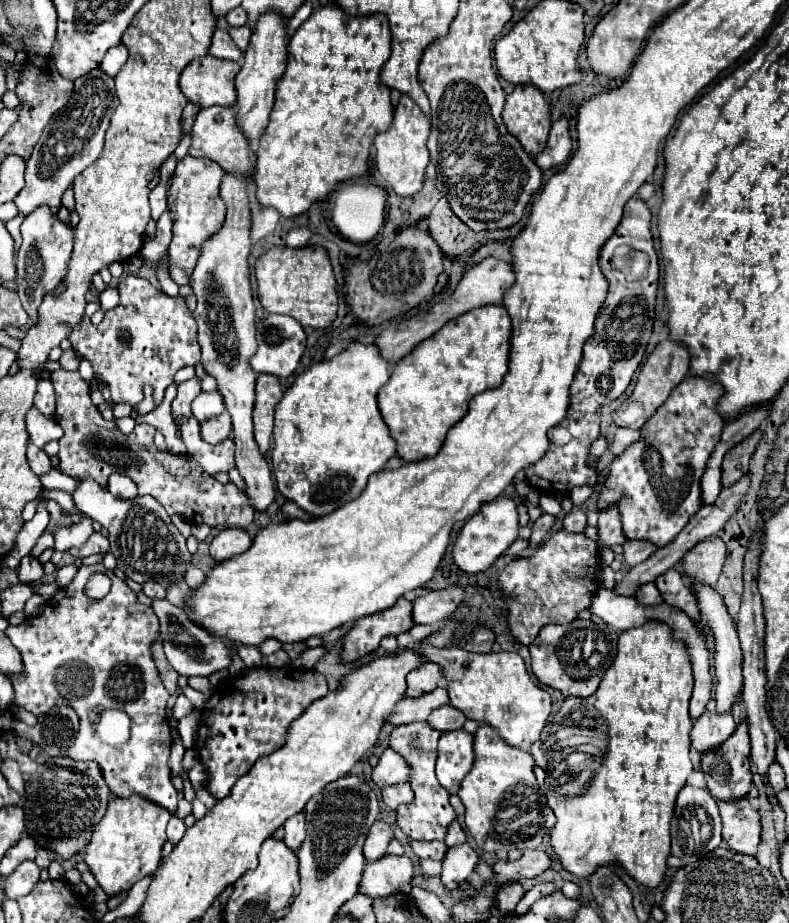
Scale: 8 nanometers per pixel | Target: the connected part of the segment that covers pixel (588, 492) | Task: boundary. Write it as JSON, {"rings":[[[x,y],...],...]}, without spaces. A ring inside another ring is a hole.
{"rings":[[[578,486],[578,488],[570,490],[570,500],[574,506],[578,506],[578,504],[586,502],[592,494],[596,494],[596,490],[592,486]]]}

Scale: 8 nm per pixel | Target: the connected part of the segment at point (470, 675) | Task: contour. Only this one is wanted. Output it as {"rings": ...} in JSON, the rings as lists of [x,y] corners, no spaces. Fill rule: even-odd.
{"rings":[[[440,622],[433,626],[414,625],[410,632],[396,636],[398,646],[418,650],[424,654],[427,662],[436,662],[444,668],[450,704],[462,710],[466,718],[494,726],[504,738],[504,742],[510,746],[530,748],[540,738],[540,732],[546,726],[546,720],[552,712],[552,696],[530,678],[520,654],[504,652],[504,650],[480,654],[480,652],[462,650],[460,646],[443,649],[422,648],[421,641],[426,638],[426,634],[436,632],[440,626]]]}

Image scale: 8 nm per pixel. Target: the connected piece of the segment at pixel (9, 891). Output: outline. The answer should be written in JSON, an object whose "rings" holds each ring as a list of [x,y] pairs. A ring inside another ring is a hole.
{"rings":[[[26,860],[22,862],[6,880],[4,880],[4,890],[6,890],[6,898],[20,898],[20,896],[26,896],[34,884],[38,882],[38,874],[40,874],[40,868],[34,860]]]}

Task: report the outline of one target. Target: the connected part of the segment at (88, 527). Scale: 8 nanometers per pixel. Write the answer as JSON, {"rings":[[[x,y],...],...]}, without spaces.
{"rings":[[[84,518],[80,524],[74,524],[74,526],[68,526],[68,524],[60,524],[54,538],[56,538],[56,544],[54,544],[54,550],[56,552],[64,552],[68,548],[80,548],[88,536],[94,532],[92,530],[92,524],[94,520],[92,518]]]}

